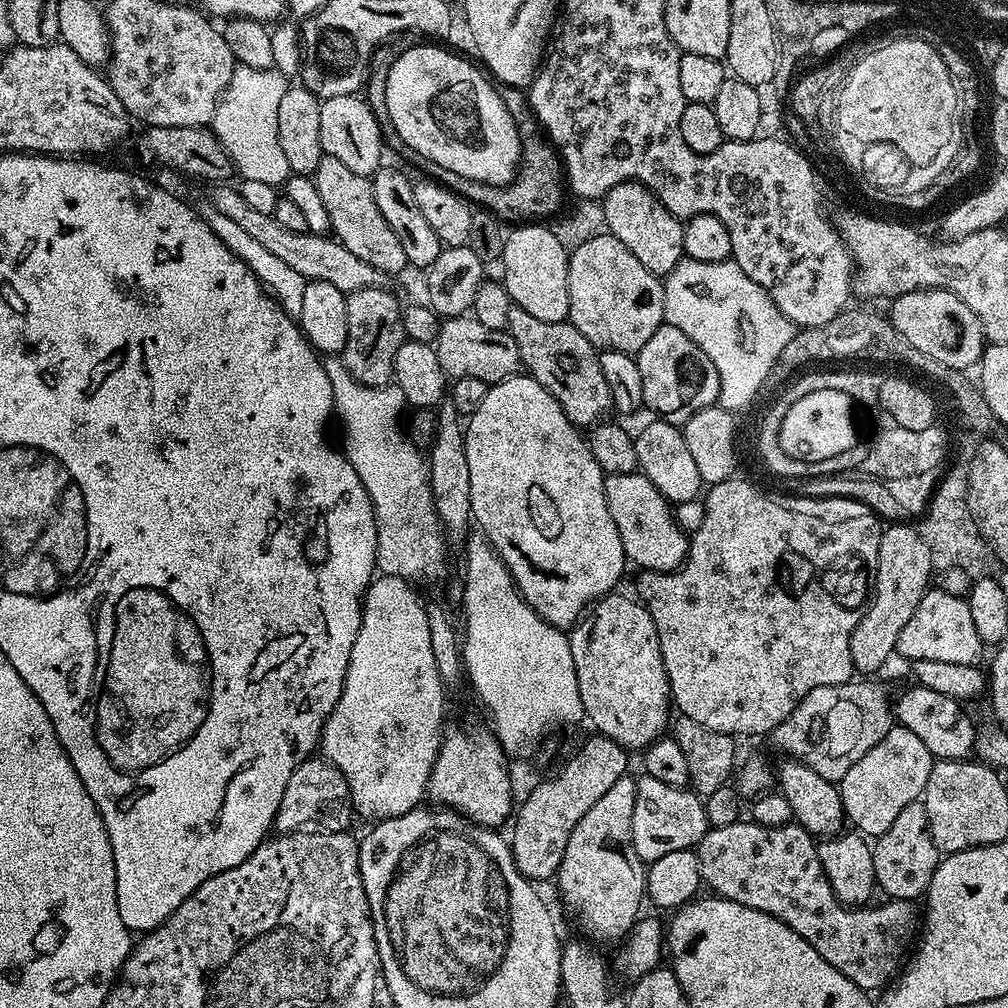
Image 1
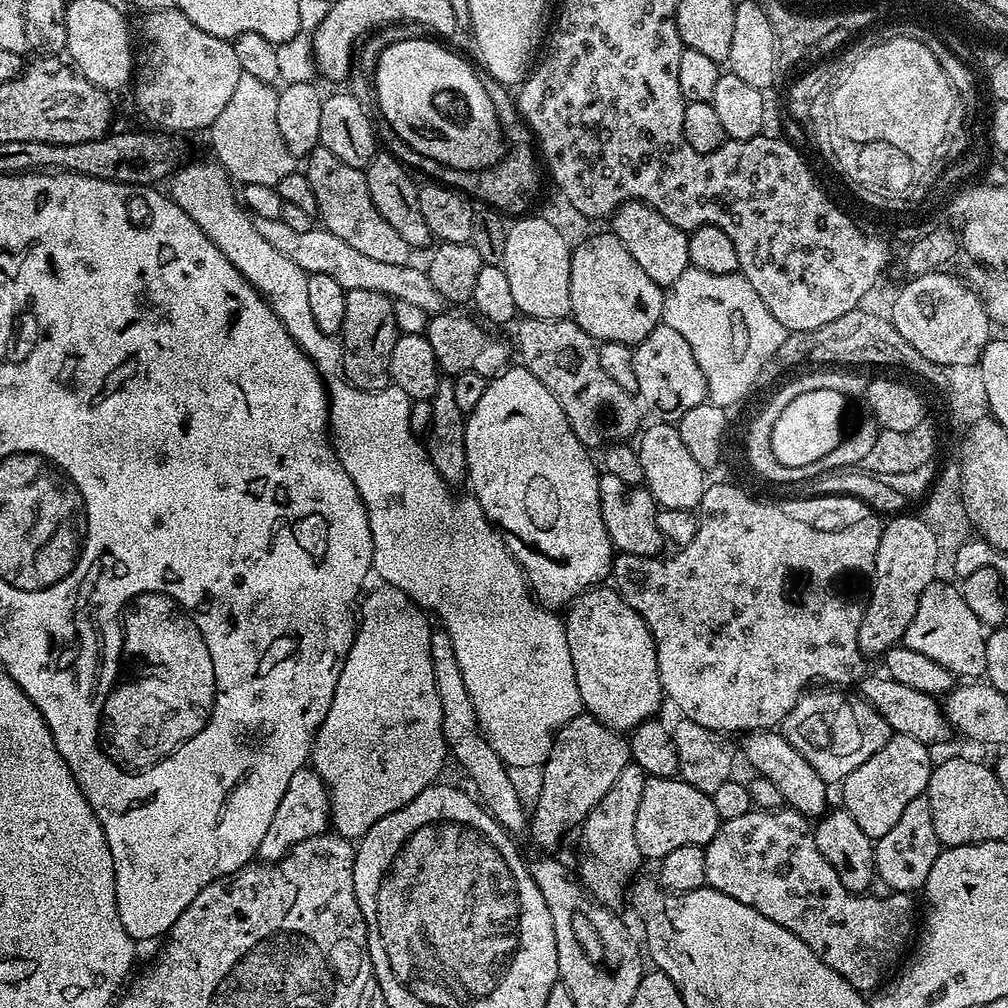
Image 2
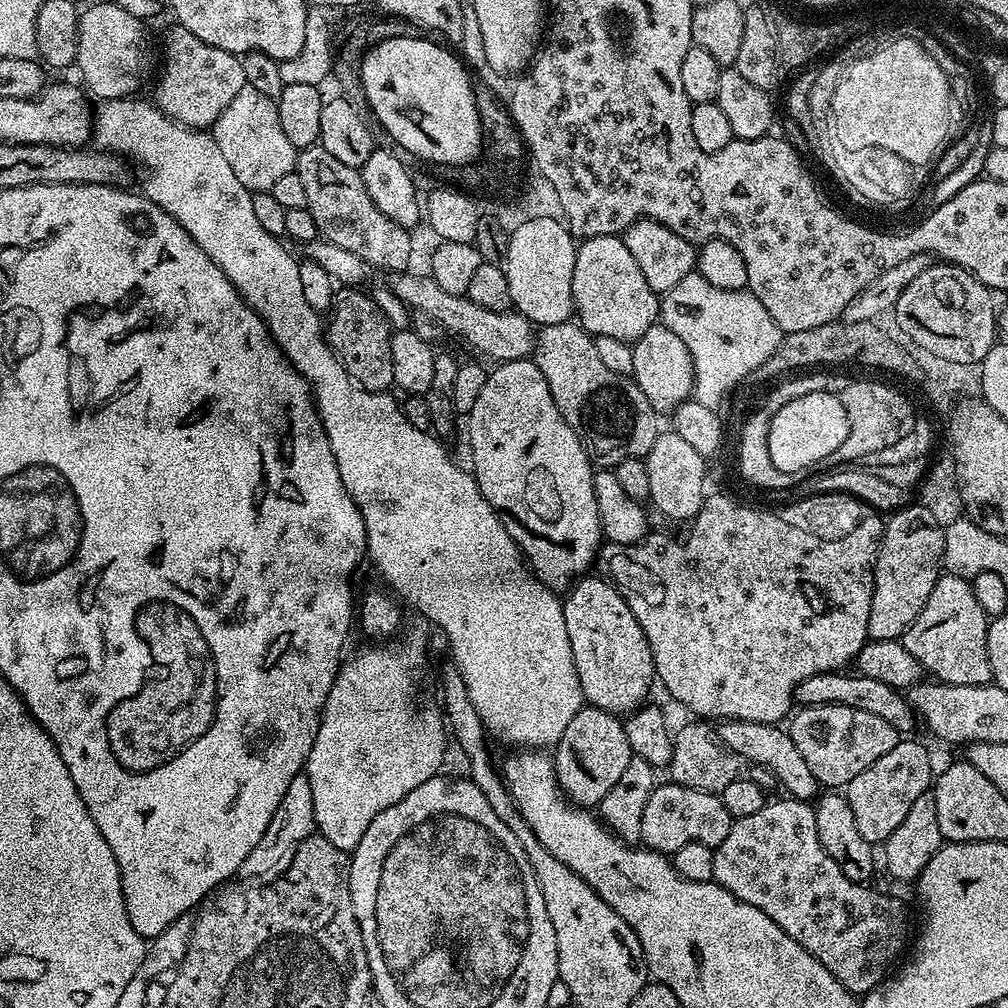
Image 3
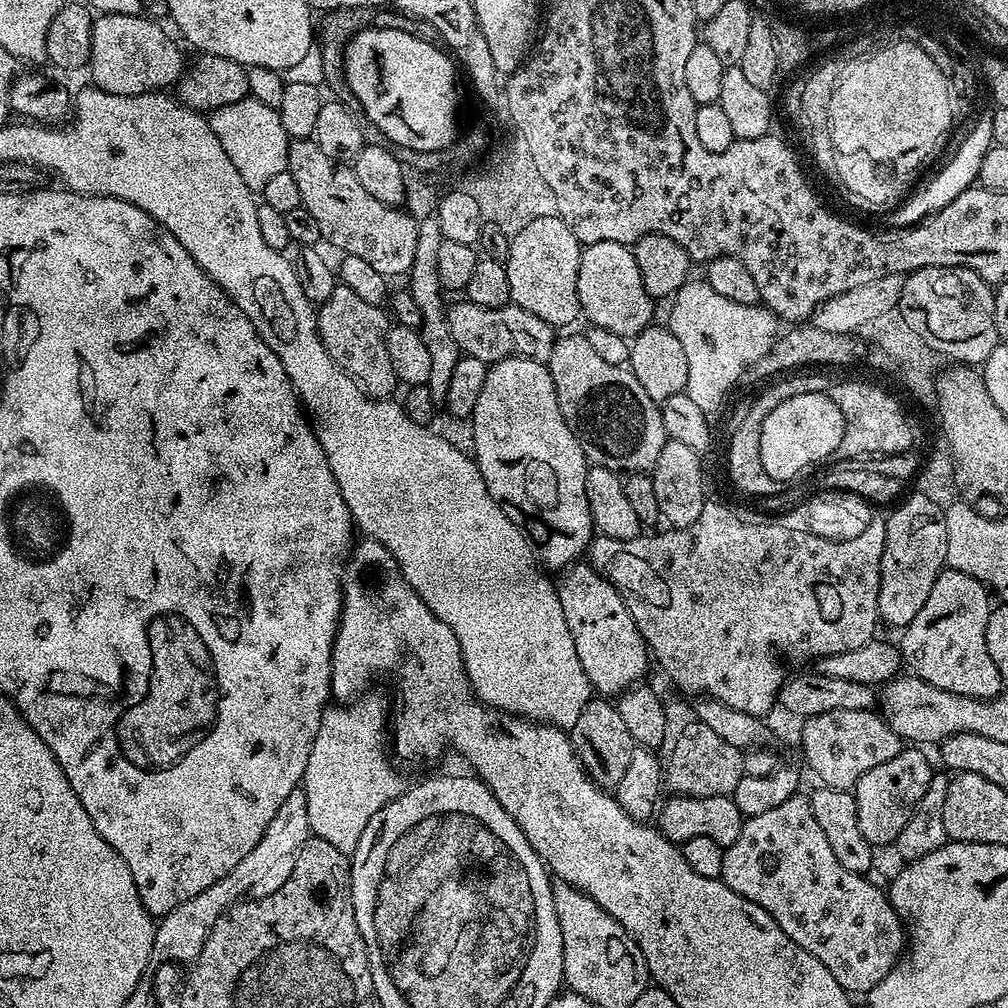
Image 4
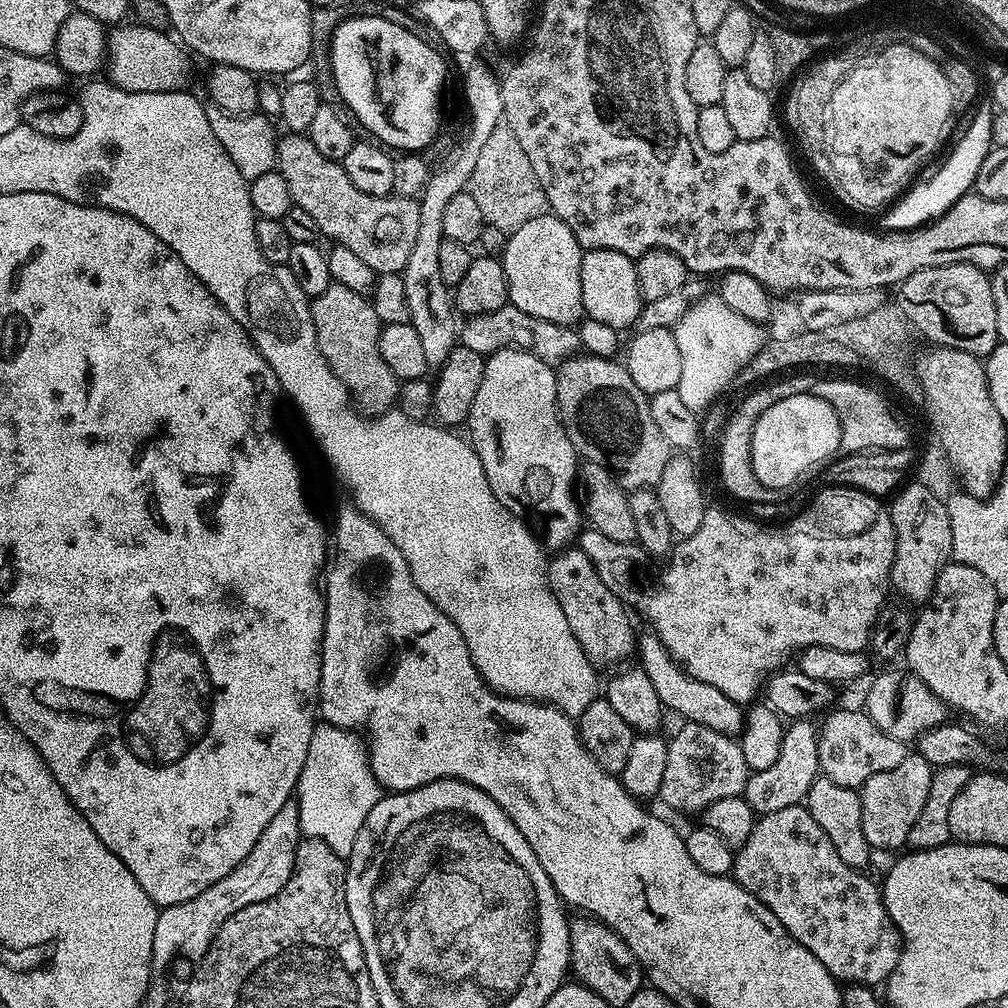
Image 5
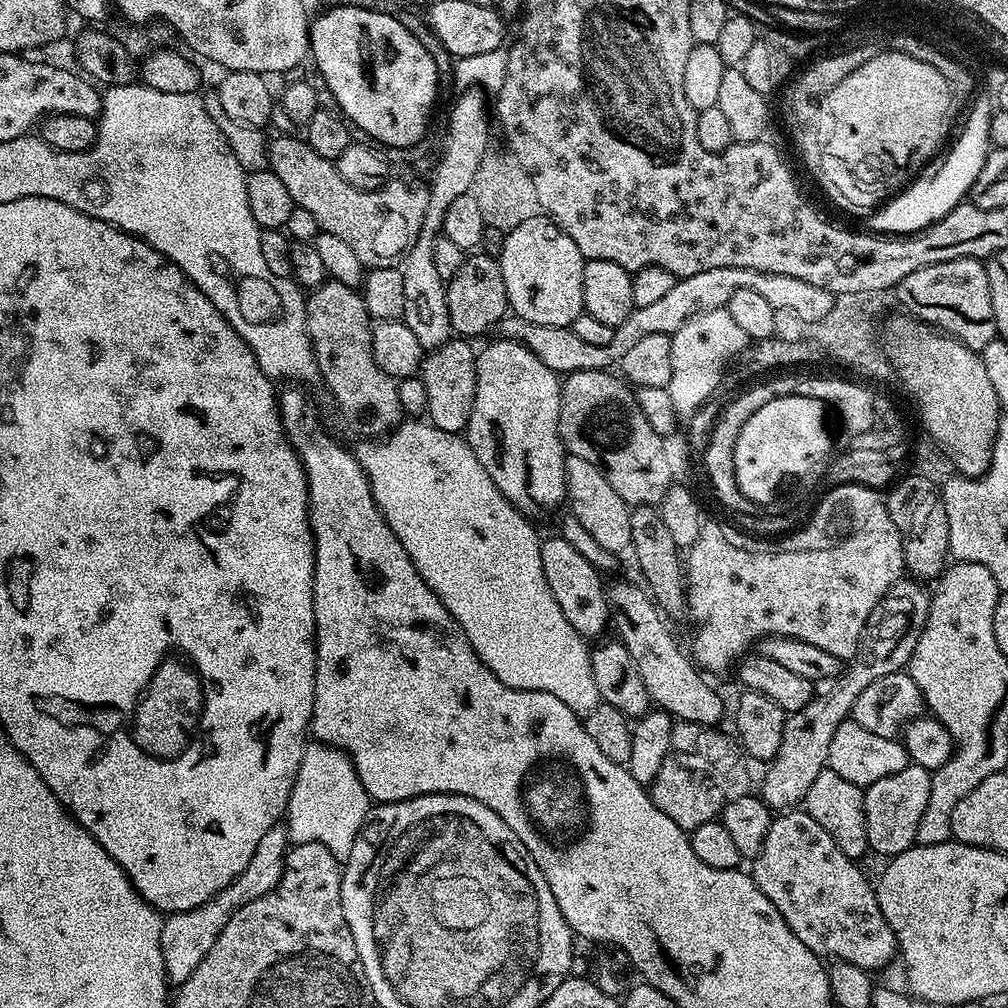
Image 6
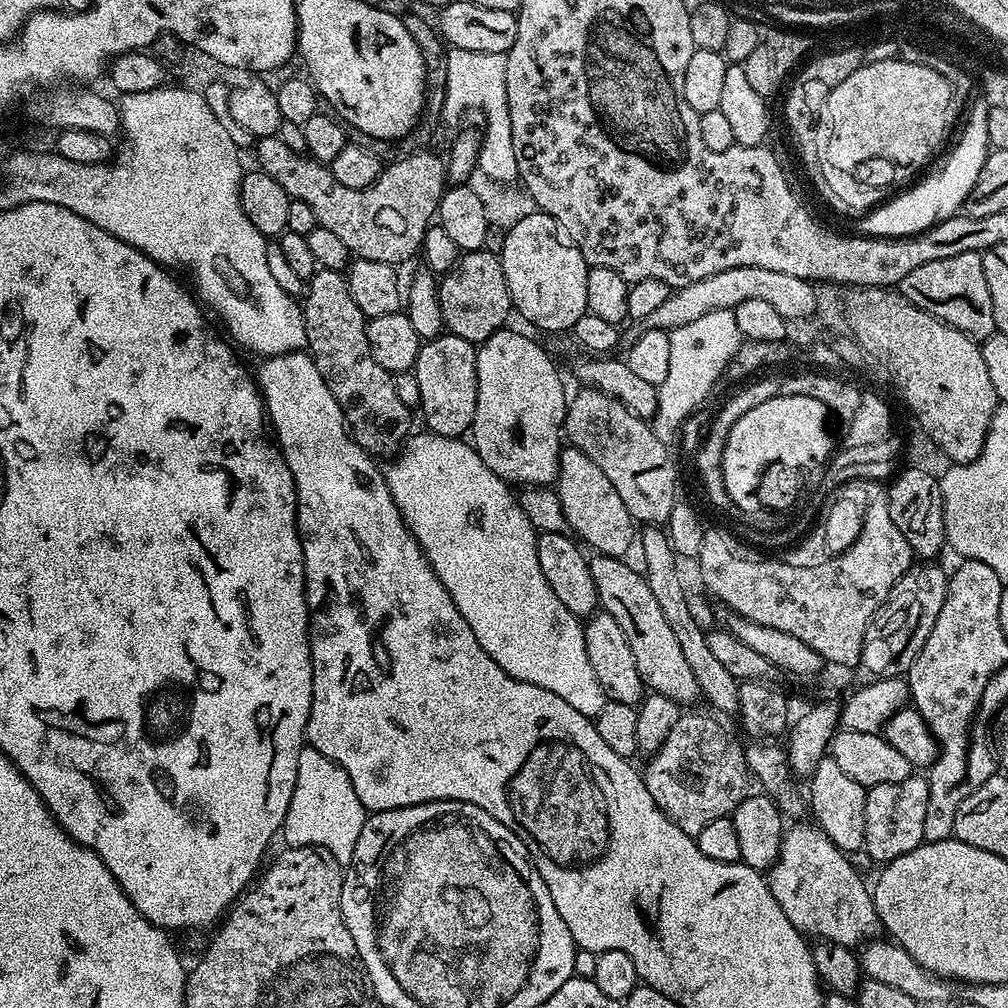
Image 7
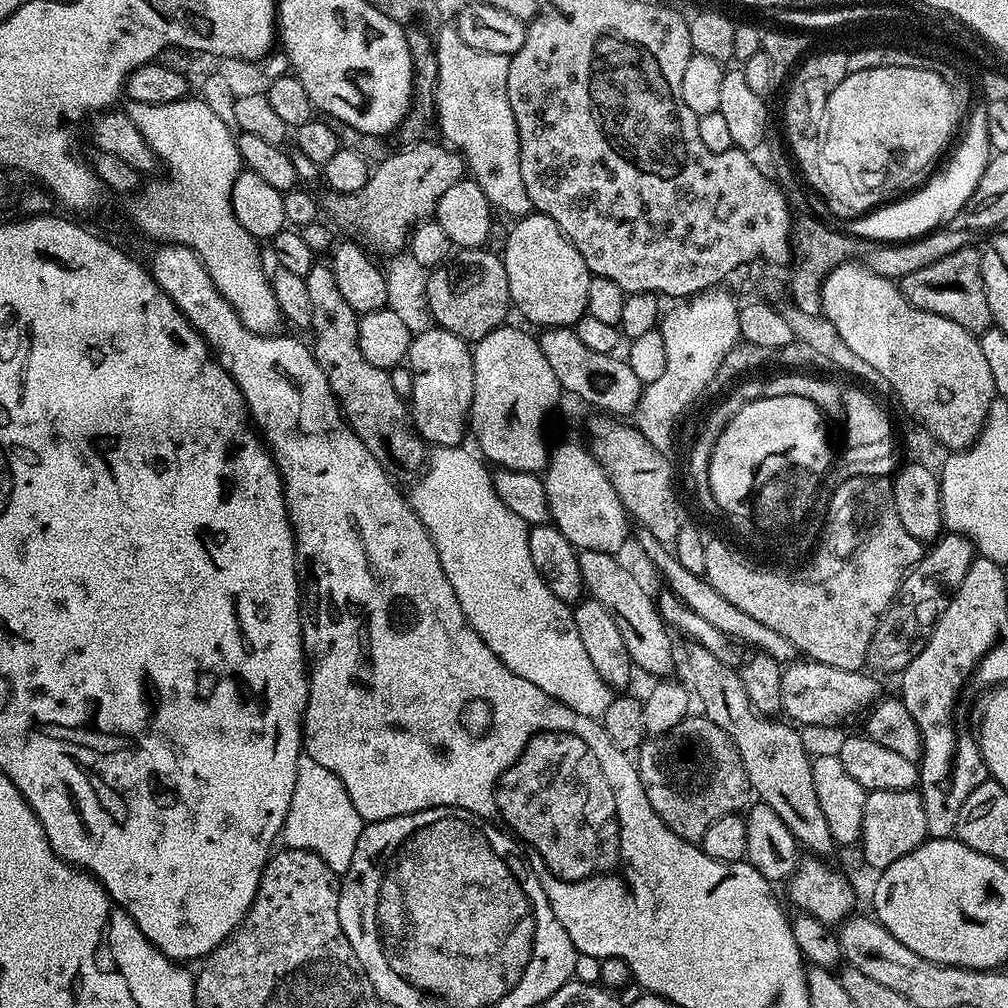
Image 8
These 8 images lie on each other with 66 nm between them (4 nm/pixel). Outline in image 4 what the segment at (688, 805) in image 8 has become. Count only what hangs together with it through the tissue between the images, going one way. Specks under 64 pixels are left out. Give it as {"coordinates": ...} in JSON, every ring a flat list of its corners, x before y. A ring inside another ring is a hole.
{"coordinates":[[691,722,671,741,672,753,666,756,664,783,677,796,731,796,744,776,744,752,730,746,710,730,710,726]]}

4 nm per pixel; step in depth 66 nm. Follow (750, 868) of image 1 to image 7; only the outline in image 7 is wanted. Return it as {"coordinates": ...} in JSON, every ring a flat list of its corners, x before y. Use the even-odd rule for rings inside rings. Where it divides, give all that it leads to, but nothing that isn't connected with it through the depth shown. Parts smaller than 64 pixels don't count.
{"coordinates":[[792,822,789,823,792,824,789,828,787,825,783,829,780,853,766,872,770,894,774,894,778,906,782,906,782,914,786,914,786,918,790,918,795,928,808,938,838,942,850,949,877,939,882,928,880,915,872,901,869,885,867,883,864,885,859,870,848,861,851,860,849,853,838,850,838,846,834,846,834,842,830,842,830,838,826,838,824,831,817,828,815,823,800,823,804,822]]}

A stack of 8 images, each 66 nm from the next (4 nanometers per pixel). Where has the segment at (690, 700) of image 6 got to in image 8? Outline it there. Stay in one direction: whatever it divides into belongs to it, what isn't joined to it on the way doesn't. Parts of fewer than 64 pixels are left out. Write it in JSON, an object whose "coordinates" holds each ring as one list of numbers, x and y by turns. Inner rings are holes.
{"coordinates":[[586,550,578,555,578,566,582,570,582,578,587,595,593,600,602,602,610,614,614,614,614,622,618,631,626,641,626,650,630,650,630,658,637,669,640,668,652,678,664,678,672,668,672,639,660,610,656,606,653,593,644,589,644,584,611,552,602,550]]}

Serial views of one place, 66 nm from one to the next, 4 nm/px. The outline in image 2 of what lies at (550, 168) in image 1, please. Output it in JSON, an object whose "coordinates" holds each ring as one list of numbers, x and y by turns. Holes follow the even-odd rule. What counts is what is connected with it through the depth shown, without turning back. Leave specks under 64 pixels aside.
{"coordinates":[[486,70,479,73,482,86,486,94,490,94,490,102,494,106,494,114,500,120,500,127,504,129,504,138,510,151,500,163,493,168,481,168,474,172,458,170,445,164,439,164,434,158,423,156,422,162,415,171,424,175,429,181,445,184,448,188,456,188,463,192,469,200,479,202,489,208,495,208,497,212,508,218,520,218,529,211,532,199,540,192,540,172,542,176,542,160,538,155,537,145,534,143,532,129,524,120,520,112,517,97,510,93,509,85,498,82]]}

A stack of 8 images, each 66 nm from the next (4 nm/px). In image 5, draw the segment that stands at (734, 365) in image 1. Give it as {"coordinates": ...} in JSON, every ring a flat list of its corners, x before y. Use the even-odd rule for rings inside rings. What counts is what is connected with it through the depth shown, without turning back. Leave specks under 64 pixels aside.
{"coordinates":[[705,298,686,310,686,314,675,326,678,350,682,353,682,378,684,386,692,384,692,374,708,374,708,360,734,360,734,356,754,358,766,341,765,329,742,318,735,310,730,310,726,302,718,298]]}

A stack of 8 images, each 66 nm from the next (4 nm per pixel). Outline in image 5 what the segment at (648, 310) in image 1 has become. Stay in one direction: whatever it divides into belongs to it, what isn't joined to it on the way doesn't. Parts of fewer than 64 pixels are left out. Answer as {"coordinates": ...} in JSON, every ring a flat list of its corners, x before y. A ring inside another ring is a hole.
{"coordinates":[[587,249,582,258,582,306,584,316,589,320,606,322,606,326,614,326,617,330,625,330,637,323,640,311,646,301,638,290,638,274,636,261,626,254,618,254,610,250]]}

